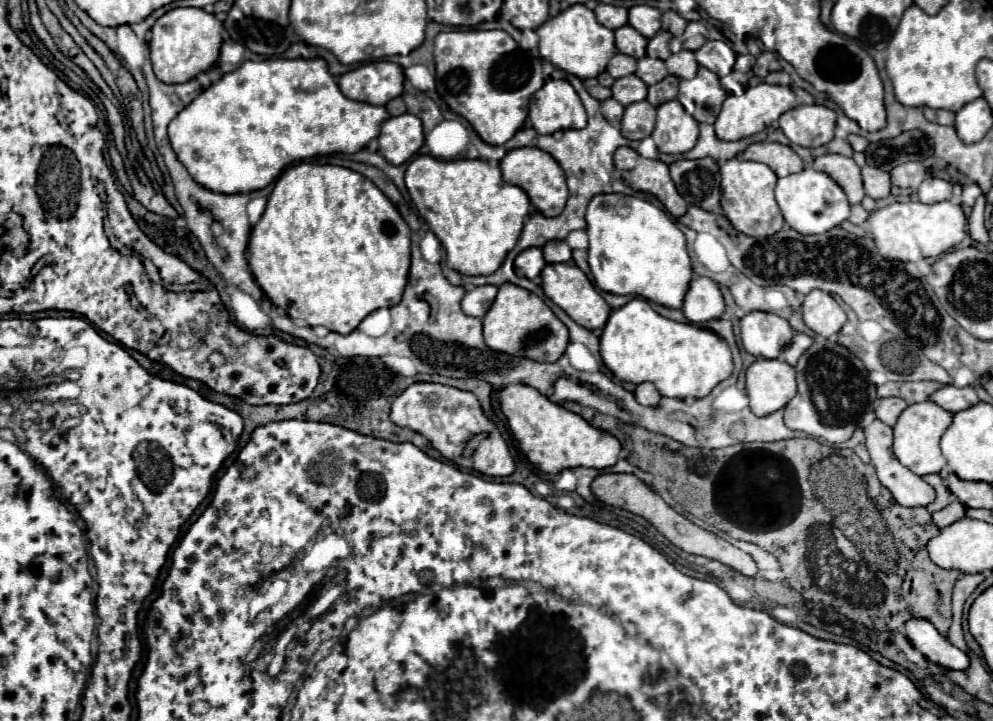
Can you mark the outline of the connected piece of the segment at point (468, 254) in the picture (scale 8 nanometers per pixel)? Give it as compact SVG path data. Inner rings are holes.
M419 155L413 159L405 173L407 191L419 211L427 221L429 229L437 235L441 245L447 251L447 267L463 275L489 275L501 267L507 253L519 241L525 219L531 211L531 201L521 191L521 187L505 183L497 163L481 159L459 159L459 161L441 161L431 155Z

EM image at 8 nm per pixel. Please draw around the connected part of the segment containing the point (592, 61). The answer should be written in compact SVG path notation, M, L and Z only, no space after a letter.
M583 3L571 5L565 11L561 11L557 17L551 17L547 23L543 23L537 29L537 35L539 35L541 57L551 61L555 67L563 71L577 75L579 79L597 77L599 73L603 73L609 59L617 53L613 31L603 27L597 21L595 13Z

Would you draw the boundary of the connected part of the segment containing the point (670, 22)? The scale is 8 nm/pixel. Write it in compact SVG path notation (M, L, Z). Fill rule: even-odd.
M665 11L663 13L663 29L665 31L679 37L685 31L685 27L687 27L687 21L679 13L675 13L675 11Z

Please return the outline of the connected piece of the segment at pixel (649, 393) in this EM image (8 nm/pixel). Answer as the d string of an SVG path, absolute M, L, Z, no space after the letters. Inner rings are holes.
M645 381L645 383L639 383L639 385L637 385L637 389L635 389L635 399L637 399L641 405L651 405L651 407L655 407L655 405L659 405L661 395L659 395L659 391L655 389L653 383Z

